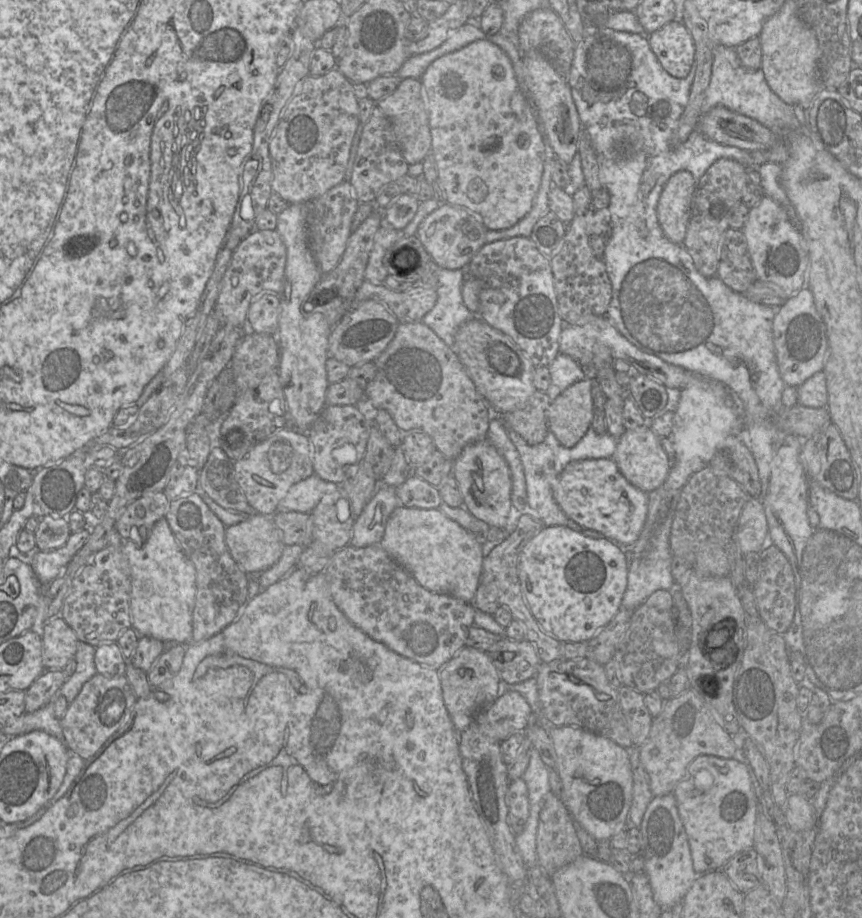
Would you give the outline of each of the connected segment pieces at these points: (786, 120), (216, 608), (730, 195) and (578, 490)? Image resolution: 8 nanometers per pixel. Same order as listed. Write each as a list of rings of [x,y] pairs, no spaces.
[[[717,45],[713,51],[712,72],[701,106],[701,115],[709,112],[713,107],[722,106],[735,113],[743,113],[751,119],[772,130],[779,137],[784,132],[801,129],[795,109],[783,102],[768,86],[762,69],[751,70],[740,63],[736,49],[724,45]]]
[[[196,492],[172,500],[165,517],[182,550],[197,570],[192,640],[195,643],[202,642],[235,620],[239,608],[248,598],[247,573],[237,564],[229,550],[227,526]]]
[[[727,158],[715,161],[696,183],[691,216],[682,245],[691,256],[696,270],[704,277],[717,276],[721,237],[729,228],[735,207],[742,203],[743,191],[748,183],[747,167]]]
[[[613,458],[583,459],[569,463],[556,479],[553,494],[568,518],[626,547],[632,547],[643,530],[648,512],[648,495],[626,480]]]

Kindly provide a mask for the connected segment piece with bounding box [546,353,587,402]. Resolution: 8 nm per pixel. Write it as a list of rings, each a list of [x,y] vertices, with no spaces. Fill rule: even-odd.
[[[558,353],[547,367],[551,382],[546,393],[551,402],[567,387],[587,378],[586,370],[566,354]]]

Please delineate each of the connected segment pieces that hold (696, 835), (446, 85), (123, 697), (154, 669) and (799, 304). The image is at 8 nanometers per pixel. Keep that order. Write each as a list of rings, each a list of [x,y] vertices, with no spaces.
[[[699,755],[689,764],[685,776],[677,783],[673,794],[689,842],[693,868],[697,874],[722,870],[723,865],[736,853],[753,847],[757,798],[744,759]]]
[[[480,39],[434,60],[420,80],[423,85],[425,104],[429,115],[432,153],[435,156],[438,169],[437,180],[446,193],[447,203],[465,206],[475,211],[482,217],[483,224],[487,229],[501,230],[512,227],[524,218],[532,208],[533,199],[539,189],[543,174],[545,145],[539,131],[539,122],[535,111],[519,87],[510,58],[498,45],[488,39]]]
[[[96,673],[87,681],[76,698],[69,703],[60,720],[64,743],[71,754],[91,759],[130,717],[137,702],[126,676],[106,677]]]
[[[177,644],[168,651],[164,651],[146,671],[150,685],[159,687],[181,670],[186,654],[187,644]]]
[[[808,287],[789,296],[782,306],[776,309],[772,334],[777,368],[786,385],[798,387],[815,373],[823,371],[828,352],[826,326]]]

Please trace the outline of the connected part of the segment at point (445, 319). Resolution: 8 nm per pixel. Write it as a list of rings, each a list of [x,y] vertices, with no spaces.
[[[440,269],[437,302],[422,318],[447,346],[453,349],[459,327],[476,317],[464,304],[461,294],[466,269]]]

